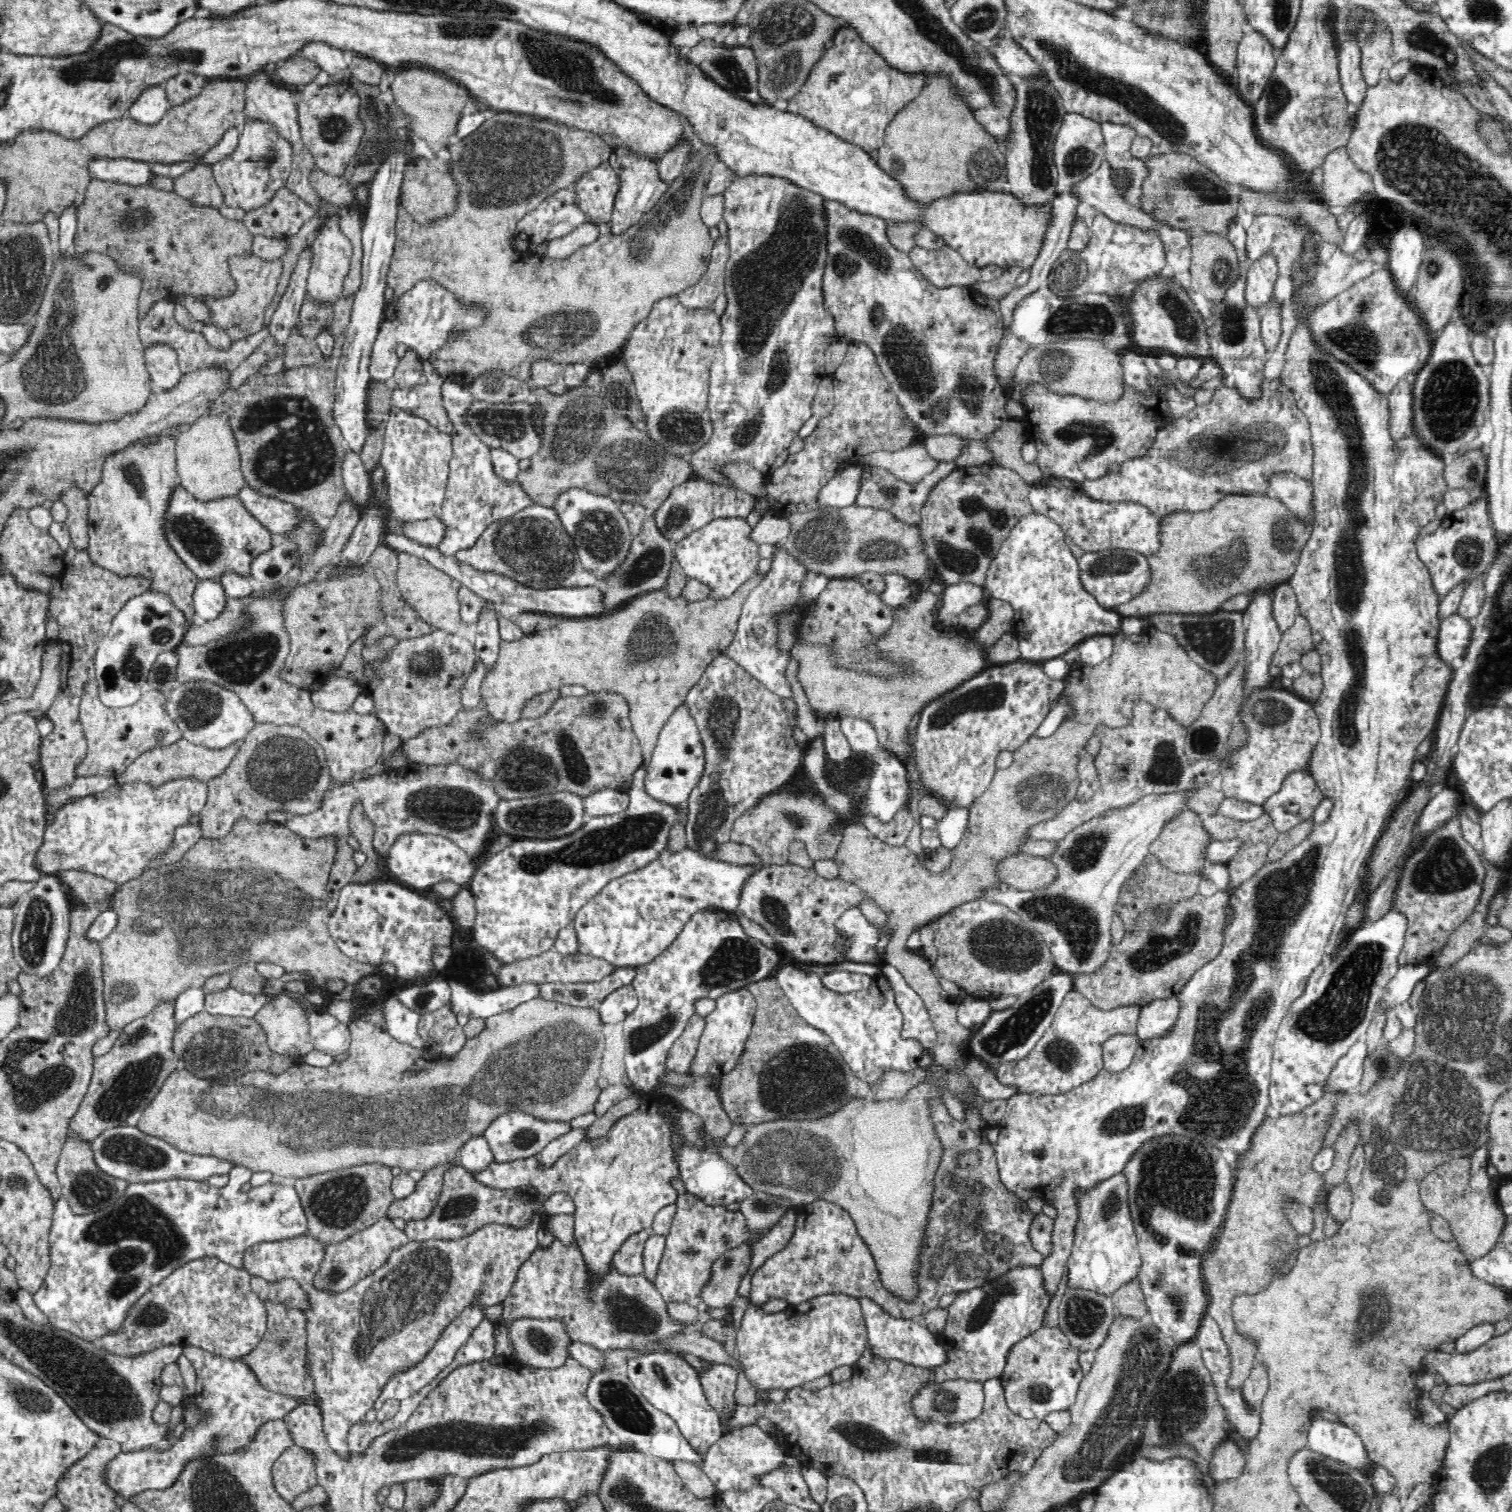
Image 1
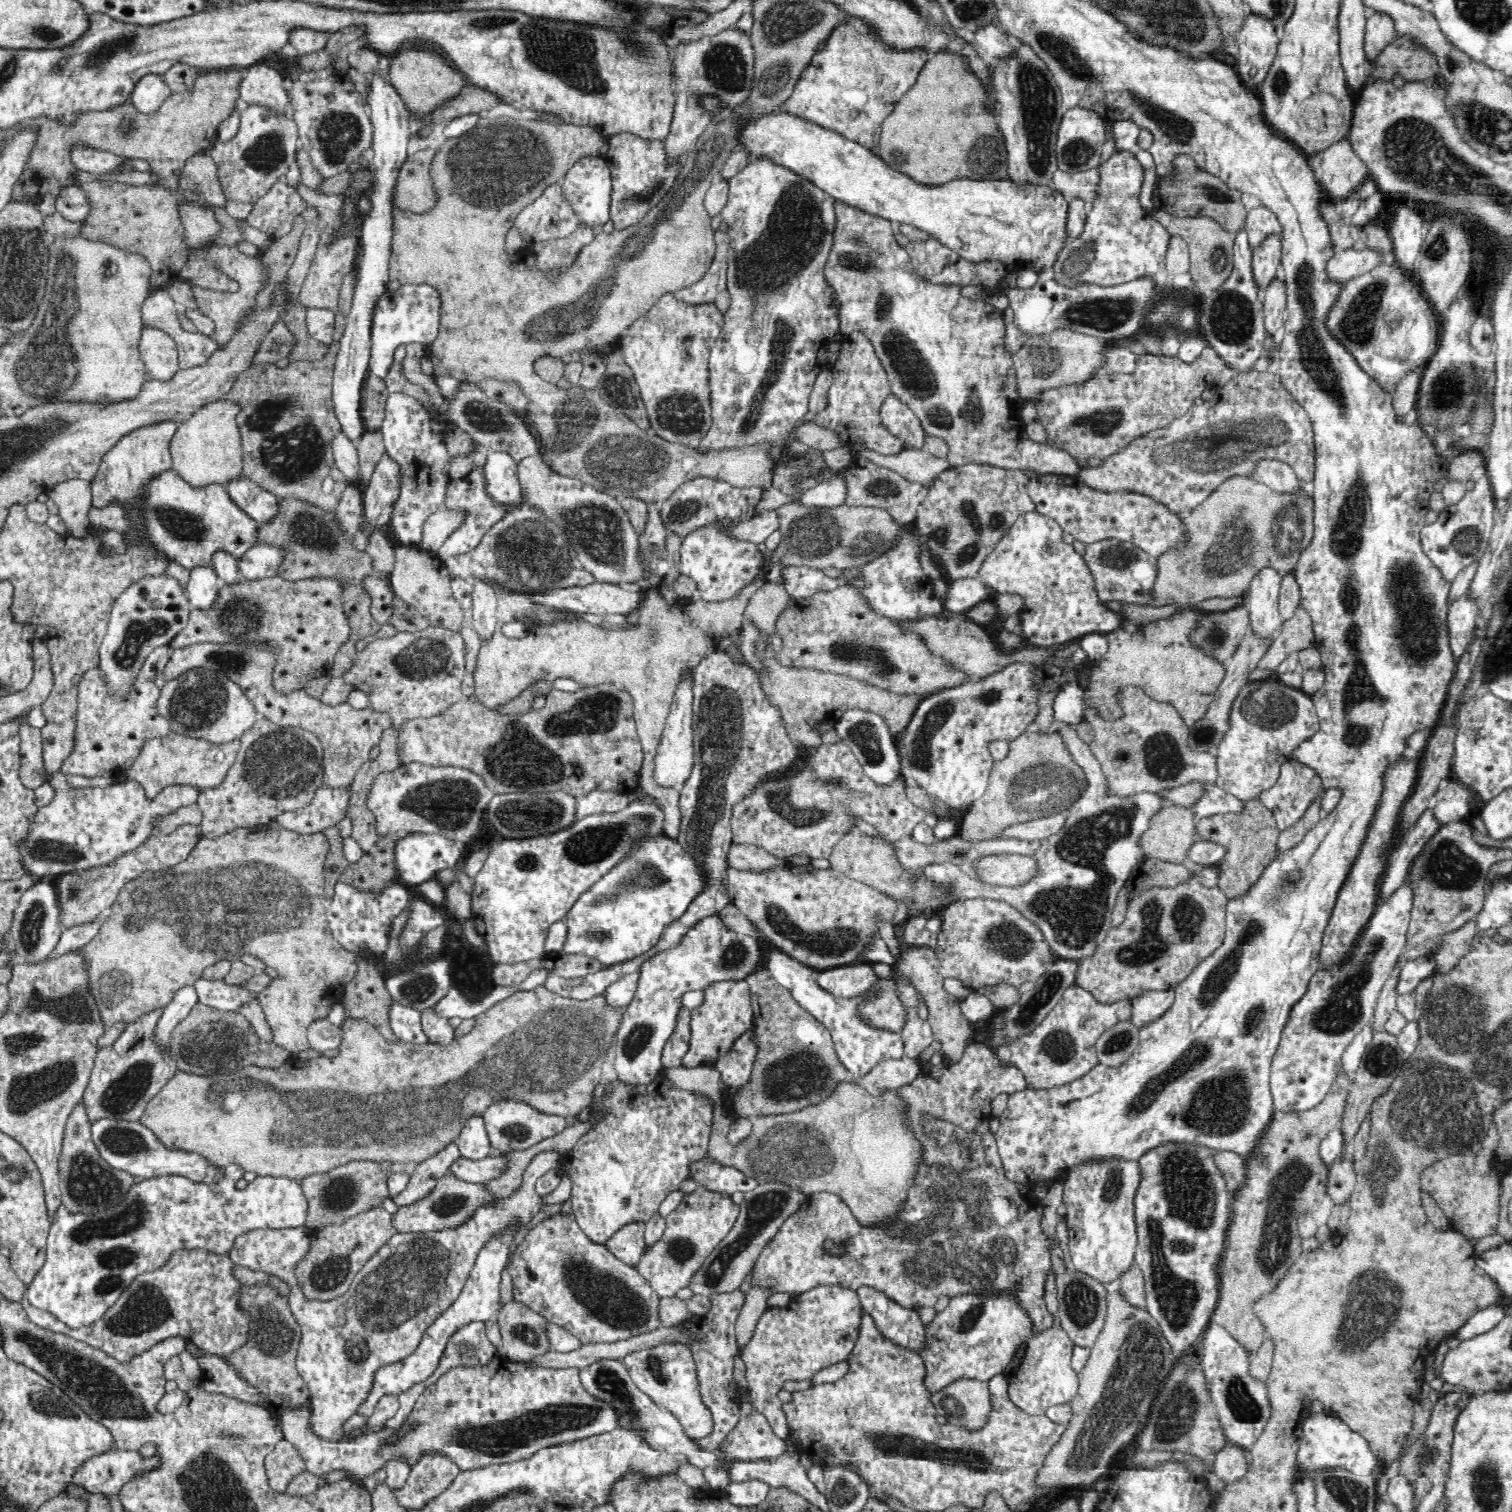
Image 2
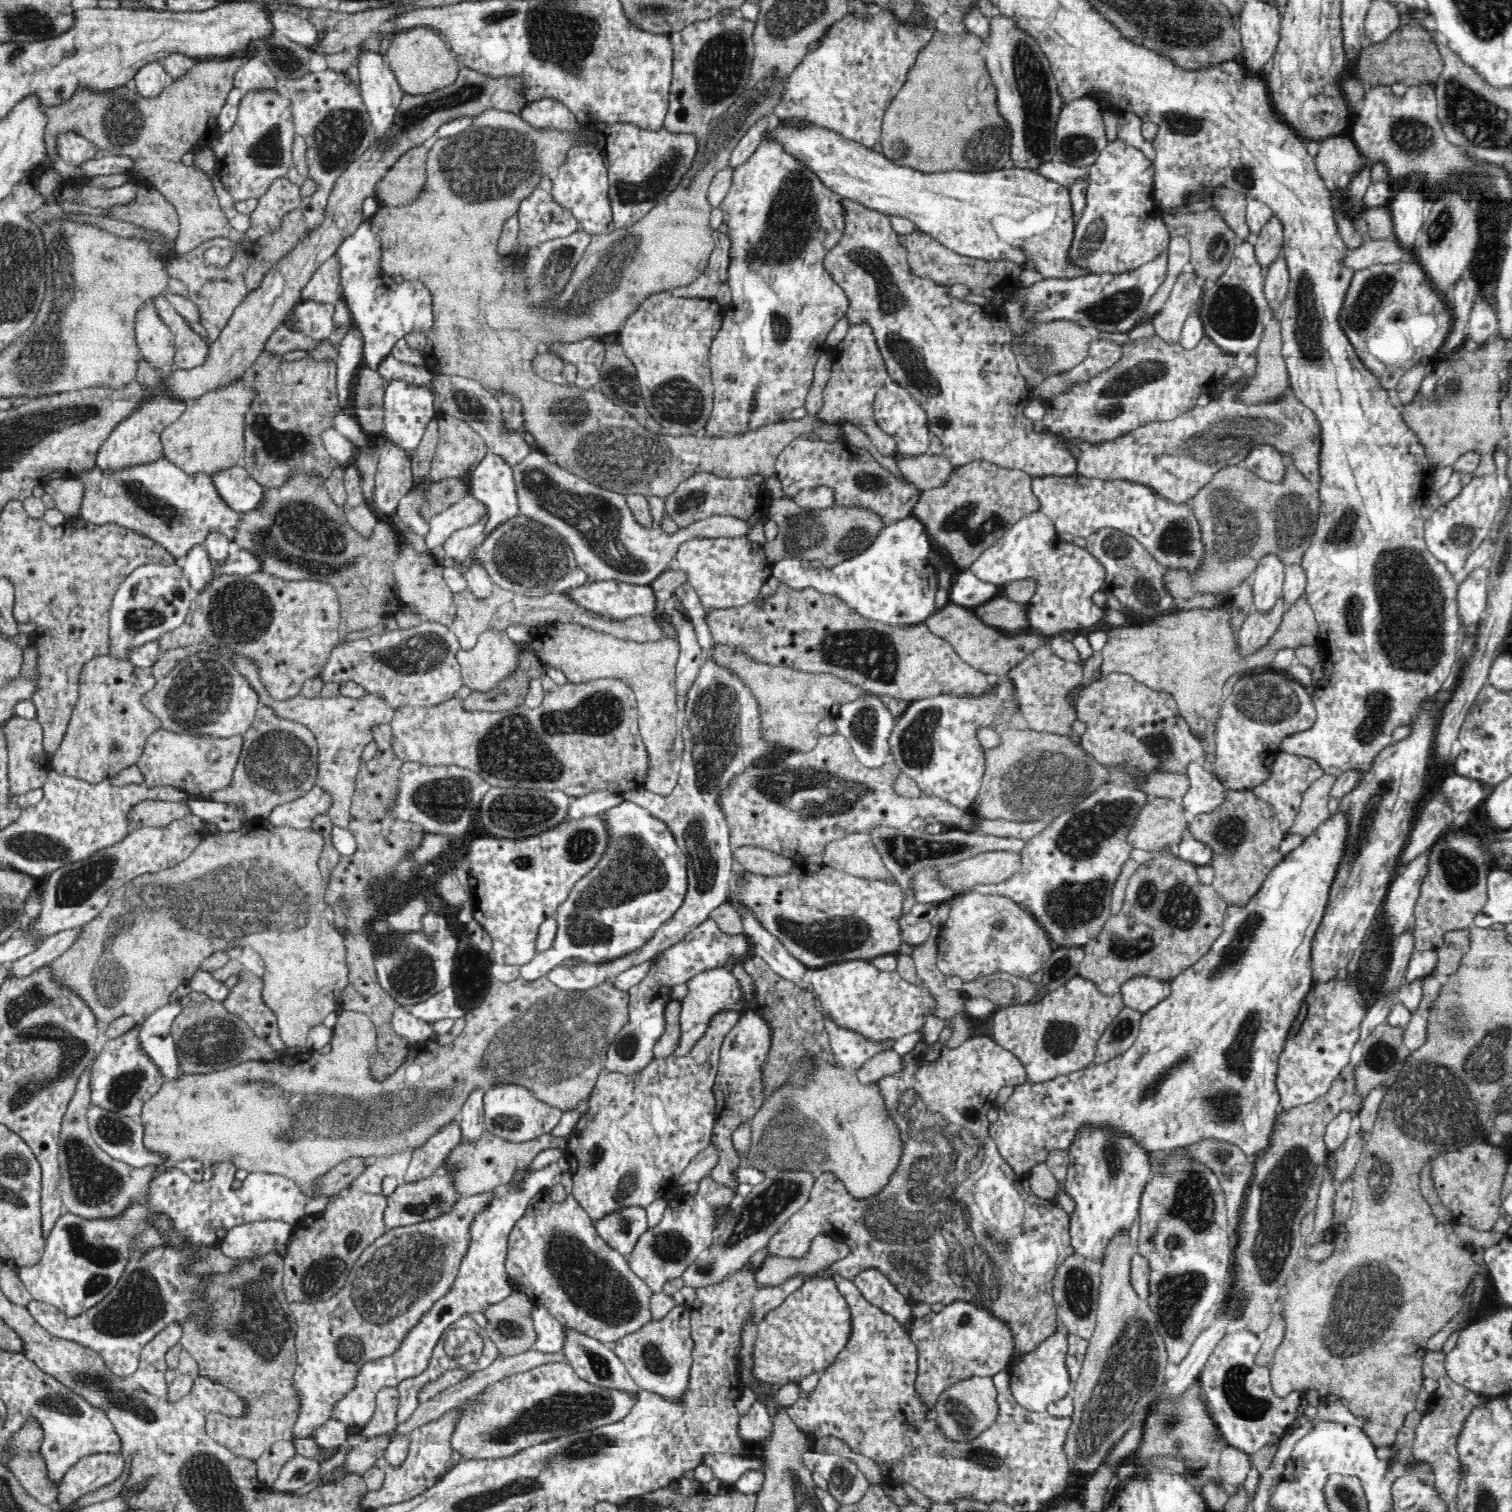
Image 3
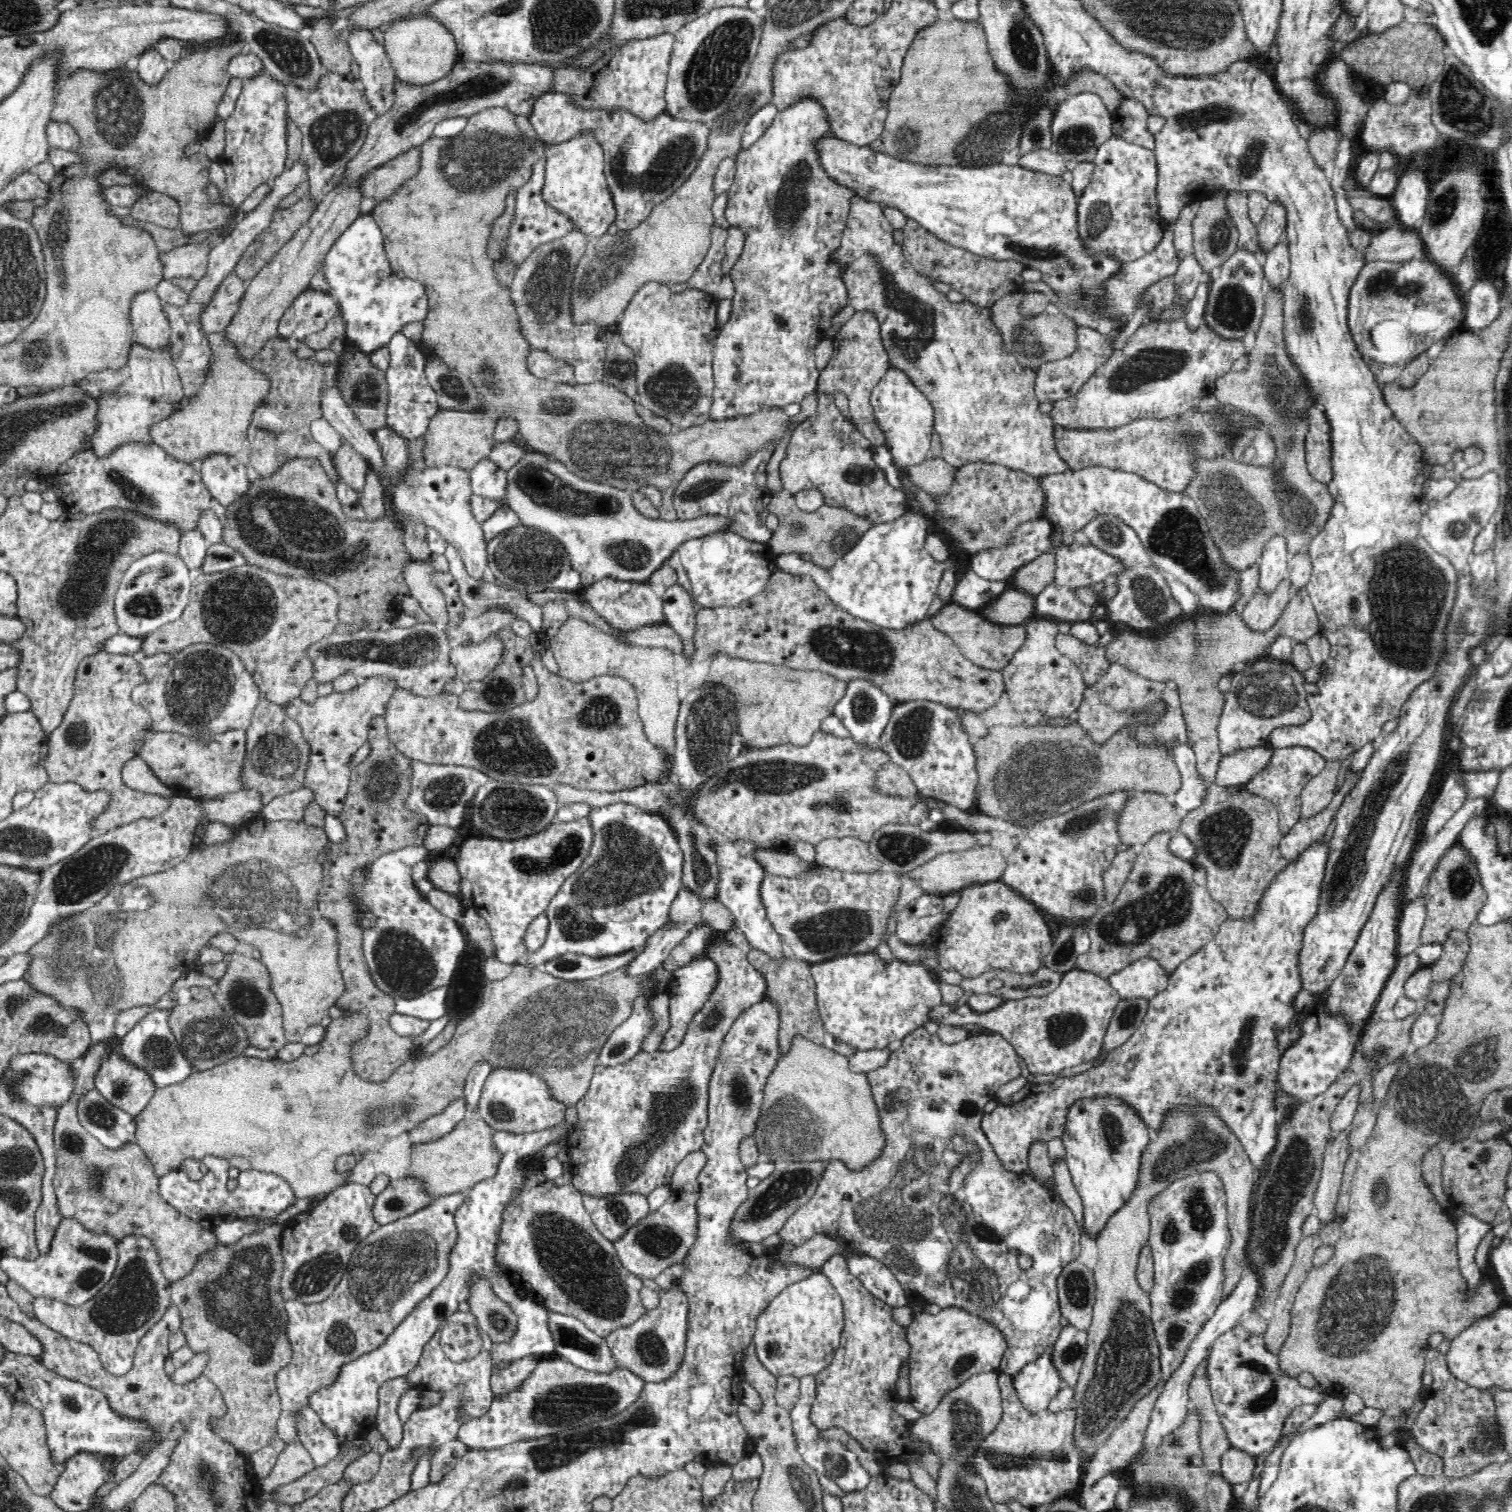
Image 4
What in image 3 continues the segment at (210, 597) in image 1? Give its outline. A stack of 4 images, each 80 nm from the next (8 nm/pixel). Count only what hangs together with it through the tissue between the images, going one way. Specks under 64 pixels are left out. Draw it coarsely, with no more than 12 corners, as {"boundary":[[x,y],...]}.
{"boundary":[[204,546],[188,552],[182,568],[195,594],[218,576]]}

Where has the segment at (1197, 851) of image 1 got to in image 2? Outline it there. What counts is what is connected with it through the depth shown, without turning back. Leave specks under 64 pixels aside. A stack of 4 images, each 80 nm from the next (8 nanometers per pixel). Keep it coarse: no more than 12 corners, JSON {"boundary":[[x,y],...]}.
{"boundary":[[1164,804],[1147,819],[1139,847],[1184,864],[1200,840],[1192,809]]}

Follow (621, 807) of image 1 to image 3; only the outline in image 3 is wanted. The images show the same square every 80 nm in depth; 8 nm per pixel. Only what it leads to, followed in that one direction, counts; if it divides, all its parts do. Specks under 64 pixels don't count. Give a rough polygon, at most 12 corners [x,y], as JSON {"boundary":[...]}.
{"boundary":[[606,791],[571,798],[567,819],[597,816],[622,805]]}

